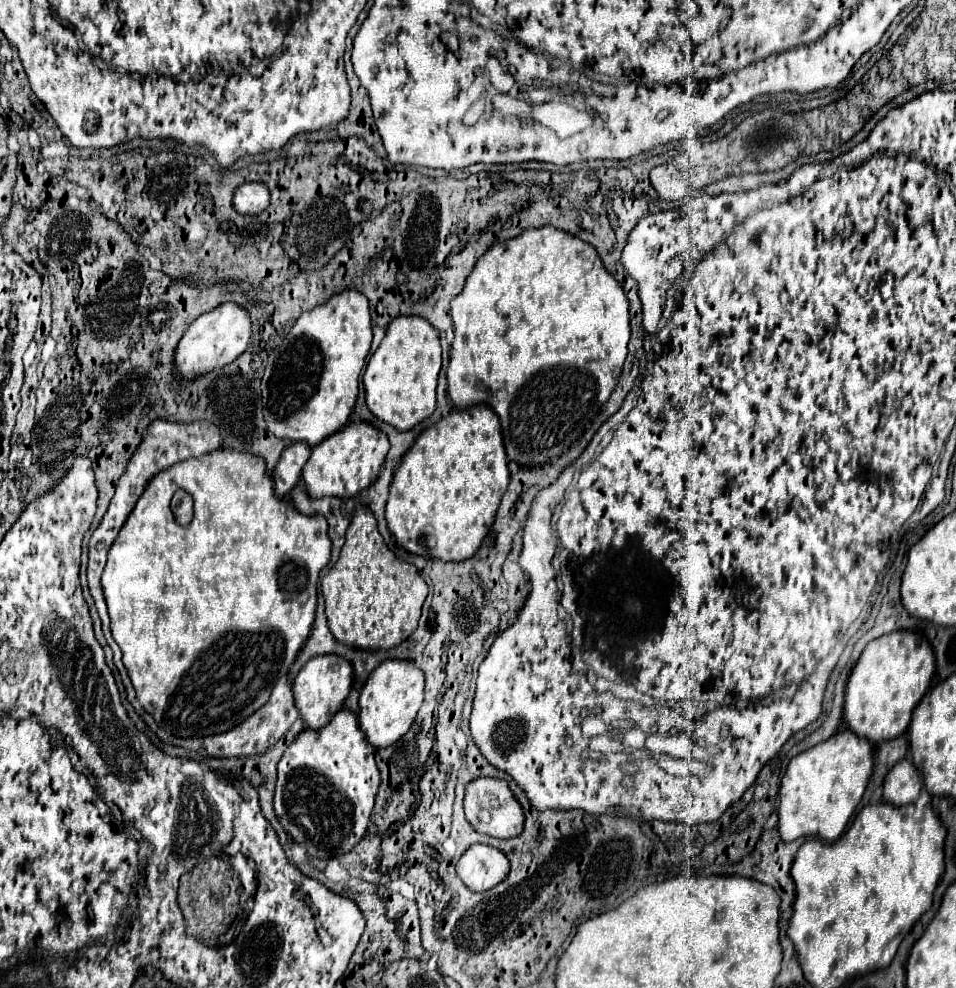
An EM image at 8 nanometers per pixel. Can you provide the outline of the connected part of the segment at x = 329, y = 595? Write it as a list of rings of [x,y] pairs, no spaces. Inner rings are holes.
[[[357,505],[349,523],[349,529],[345,533],[345,545],[341,549],[339,561],[335,567],[321,579],[321,593],[325,597],[325,613],[327,623],[333,635],[351,647],[357,649],[391,649],[411,637],[411,633],[417,629],[421,607],[427,597],[427,583],[423,581],[419,569],[415,565],[409,565],[395,557],[395,553],[385,545],[383,537],[377,531],[377,521],[365,505]]]

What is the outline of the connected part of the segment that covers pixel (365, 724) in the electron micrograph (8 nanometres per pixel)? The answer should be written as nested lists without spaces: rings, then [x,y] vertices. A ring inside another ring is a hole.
[[[385,659],[369,673],[359,695],[359,725],[375,749],[389,747],[407,733],[423,703],[423,687],[423,671],[407,659]]]

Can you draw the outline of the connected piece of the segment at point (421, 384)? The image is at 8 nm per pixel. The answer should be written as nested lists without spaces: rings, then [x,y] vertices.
[[[417,315],[395,317],[377,351],[371,355],[363,385],[367,407],[381,421],[397,427],[411,429],[435,411],[435,389],[441,371],[441,345],[437,331]]]

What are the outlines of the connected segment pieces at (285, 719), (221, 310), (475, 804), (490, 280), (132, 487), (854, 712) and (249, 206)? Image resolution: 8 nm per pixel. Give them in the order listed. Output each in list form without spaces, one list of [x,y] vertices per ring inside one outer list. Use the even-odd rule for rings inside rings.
[[[281,677],[273,687],[269,701],[261,709],[249,715],[241,725],[237,725],[237,729],[231,729],[229,733],[219,733],[217,737],[205,737],[201,745],[201,753],[207,757],[249,757],[249,755],[263,753],[269,745],[277,743],[281,735],[285,735],[285,731],[295,723],[297,717],[299,713],[295,707],[291,683],[285,677]]]
[[[221,303],[219,307],[203,313],[199,319],[195,319],[189,325],[181,343],[177,345],[175,369],[185,377],[199,377],[215,369],[221,369],[223,365],[229,365],[247,351],[251,343],[251,331],[253,331],[251,315],[243,305]]]
[[[479,777],[473,779],[467,789],[465,789],[465,799],[463,799],[463,809],[465,809],[465,819],[471,823],[471,827],[477,833],[487,833],[491,837],[517,837],[521,833],[523,825],[523,809],[519,803],[513,799],[509,785],[499,779],[489,779],[489,777]]]
[[[539,227],[539,229],[525,229],[519,237],[515,237],[515,239],[509,239],[509,241],[505,241],[505,243],[497,243],[497,245],[493,245],[493,247],[489,247],[487,249],[487,253],[477,261],[477,265],[473,267],[473,271],[471,271],[471,275],[465,279],[465,287],[463,287],[463,291],[451,301],[451,317],[453,317],[453,325],[455,325],[455,339],[453,339],[453,343],[451,343],[451,361],[449,361],[449,367],[447,367],[447,381],[449,381],[449,397],[451,397],[451,401],[453,401],[453,405],[457,407],[457,409],[465,409],[465,407],[471,407],[471,405],[475,405],[475,403],[487,403],[487,405],[491,405],[493,409],[495,409],[495,413],[499,415],[499,419],[501,419],[501,429],[503,429],[503,443],[505,443],[505,451],[507,451],[507,457],[509,457],[509,461],[515,461],[515,463],[519,463],[519,465],[541,465],[541,463],[545,463],[545,461],[549,461],[549,459],[555,459],[555,457],[559,457],[563,451],[567,451],[569,449],[569,445],[571,443],[575,443],[577,439],[579,439],[579,435],[585,431],[585,427],[591,423],[591,419],[599,413],[599,409],[605,405],[605,401],[609,399],[609,395],[611,395],[611,391],[615,389],[615,385],[617,385],[617,379],[619,379],[619,375],[621,375],[621,369],[623,369],[623,361],[625,361],[625,357],[627,357],[627,343],[629,343],[629,335],[631,335],[631,329],[629,329],[629,301],[627,301],[627,297],[625,297],[625,293],[623,293],[623,289],[621,289],[621,285],[607,273],[607,269],[603,267],[603,263],[601,263],[601,259],[599,259],[599,255],[597,255],[597,251],[589,245],[589,243],[585,243],[585,241],[581,241],[581,239],[577,239],[575,235],[569,235],[569,233],[565,233],[565,231],[561,231],[561,229],[555,229],[555,227]],[[497,391],[501,391],[501,397],[505,397],[505,399],[495,399],[495,393]]]
[[[155,419],[149,423],[149,427],[145,429],[145,435],[139,443],[139,447],[135,449],[133,457],[129,459],[127,463],[127,469],[125,473],[119,477],[117,481],[117,487],[115,487],[115,495],[109,503],[109,509],[107,513],[103,515],[103,521],[101,525],[93,531],[91,535],[91,541],[89,541],[89,563],[87,563],[87,581],[89,581],[89,591],[91,591],[91,597],[97,605],[97,611],[99,611],[99,617],[103,621],[103,633],[105,633],[105,639],[109,643],[109,647],[113,649],[113,661],[117,665],[117,669],[121,671],[121,677],[123,681],[127,681],[127,673],[125,673],[125,667],[121,663],[121,651],[117,647],[117,643],[113,641],[111,637],[111,629],[109,629],[109,615],[107,615],[107,607],[105,607],[105,599],[103,599],[103,591],[101,591],[101,573],[103,573],[103,567],[105,567],[105,561],[107,561],[107,551],[111,547],[111,543],[115,541],[119,529],[123,527],[123,523],[127,521],[129,513],[133,511],[141,491],[145,489],[147,481],[157,475],[159,471],[179,463],[179,461],[185,461],[185,459],[191,459],[191,457],[201,457],[205,453],[211,453],[215,449],[221,447],[221,435],[219,435],[219,429],[209,423],[209,421],[191,421],[191,423],[177,423],[177,421],[167,421],[167,419]]]
[[[897,631],[871,641],[851,671],[845,691],[845,721],[871,743],[895,739],[907,731],[913,709],[925,695],[935,673],[935,653],[925,635]]]
[[[245,183],[235,189],[233,209],[240,214],[256,216],[270,204],[270,192],[261,183]]]

